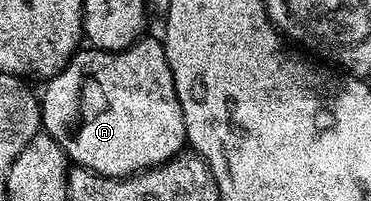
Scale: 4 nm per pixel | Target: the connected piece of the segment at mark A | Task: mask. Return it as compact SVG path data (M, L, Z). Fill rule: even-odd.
M140 39L137 46L122 48L114 54L88 47L84 56L72 56L56 76L46 81L47 89L41 92L42 131L56 140L67 153L68 161L78 167L101 176L133 176L140 170L156 168L164 160L170 160L181 146L187 144L177 90L172 85L171 71L163 59L162 47L147 39Z

